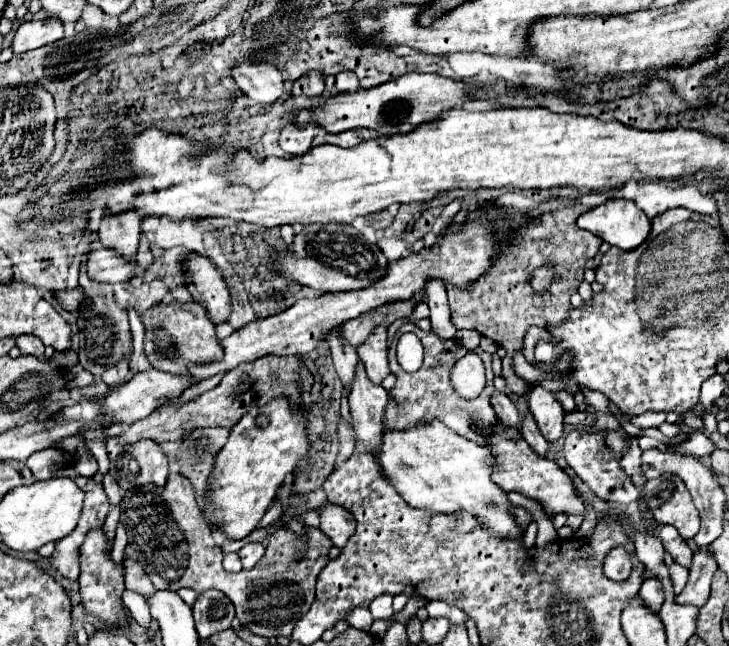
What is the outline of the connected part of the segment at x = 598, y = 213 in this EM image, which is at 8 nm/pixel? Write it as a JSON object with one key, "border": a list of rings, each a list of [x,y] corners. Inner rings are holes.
{"border":[[[608,199],[606,203],[582,213],[578,227],[600,235],[606,243],[630,251],[638,247],[650,233],[650,219],[634,201]]]}

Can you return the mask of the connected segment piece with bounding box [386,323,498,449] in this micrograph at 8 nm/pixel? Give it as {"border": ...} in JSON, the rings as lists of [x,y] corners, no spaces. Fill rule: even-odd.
{"border":[[[404,323],[390,349],[388,349],[388,359],[390,359],[390,371],[398,375],[398,381],[394,385],[394,389],[390,391],[388,395],[388,407],[386,407],[386,427],[388,429],[412,429],[416,425],[426,425],[428,421],[440,421],[444,423],[446,427],[450,427],[452,431],[456,431],[458,435],[474,441],[474,443],[480,443],[484,447],[490,449],[490,431],[498,425],[498,417],[490,405],[490,397],[494,393],[494,373],[492,373],[492,355],[482,351],[480,347],[474,349],[474,353],[484,361],[484,367],[486,367],[486,387],[484,387],[484,393],[472,401],[466,401],[462,397],[458,397],[450,385],[450,369],[454,365],[454,361],[458,361],[460,357],[464,357],[468,351],[456,341],[456,339],[440,339],[434,331],[422,331],[418,329],[414,323]],[[406,331],[412,331],[420,337],[422,345],[424,345],[424,363],[422,367],[416,371],[416,373],[408,373],[404,371],[398,361],[396,361],[396,341],[402,333]],[[470,421],[474,421],[474,425],[470,425]]]}

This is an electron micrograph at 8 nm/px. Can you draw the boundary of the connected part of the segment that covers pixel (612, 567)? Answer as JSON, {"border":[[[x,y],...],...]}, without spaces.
{"border":[[[616,547],[612,549],[606,559],[604,559],[604,575],[608,575],[608,579],[614,579],[614,581],[622,581],[628,577],[632,569],[632,563],[630,563],[630,555],[624,547]]]}

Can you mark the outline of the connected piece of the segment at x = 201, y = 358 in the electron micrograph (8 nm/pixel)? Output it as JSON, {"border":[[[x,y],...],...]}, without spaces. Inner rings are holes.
{"border":[[[190,301],[186,305],[160,303],[142,315],[142,323],[146,327],[144,351],[154,369],[190,379],[190,363],[214,363],[224,357],[224,349],[214,333],[214,325],[208,319],[206,309],[196,301]]]}

